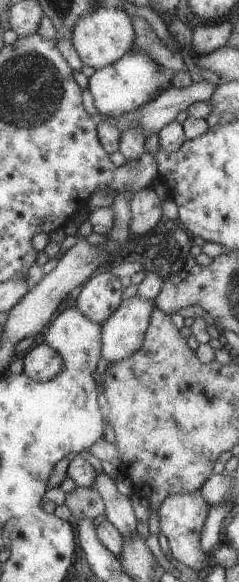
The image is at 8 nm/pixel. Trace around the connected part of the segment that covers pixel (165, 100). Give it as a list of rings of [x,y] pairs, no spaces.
[[[201,81],[190,84],[186,88],[174,88],[169,86],[156,100],[144,103],[140,107],[124,112],[120,116],[101,116],[112,126],[116,126],[118,134],[122,134],[128,128],[140,128],[144,138],[151,133],[160,132],[168,122],[172,122],[175,116],[185,111],[194,102],[204,102],[212,96],[214,84]]]

